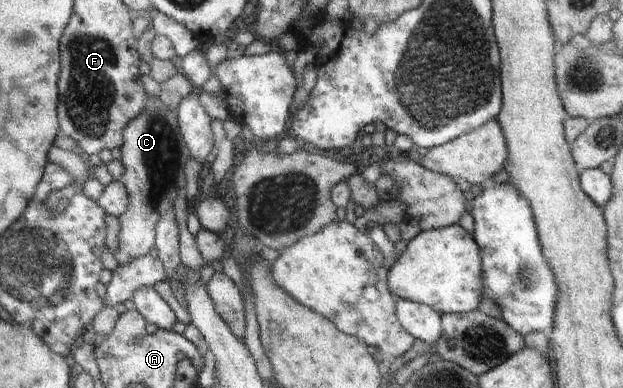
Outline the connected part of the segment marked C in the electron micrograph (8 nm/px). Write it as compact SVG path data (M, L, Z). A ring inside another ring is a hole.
M148 98L148 106L135 121L124 129L122 158L124 174L120 182L127 188L128 209L118 216L120 222L119 247L114 253L118 266L128 264L132 258L146 256L154 250L155 227L174 199L186 185L184 169L190 159L184 138L178 130L177 112L166 108L160 98Z

